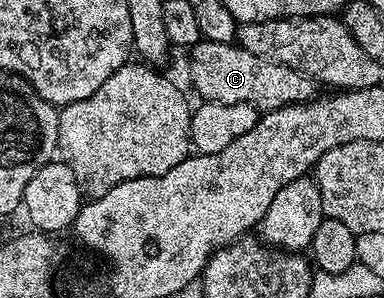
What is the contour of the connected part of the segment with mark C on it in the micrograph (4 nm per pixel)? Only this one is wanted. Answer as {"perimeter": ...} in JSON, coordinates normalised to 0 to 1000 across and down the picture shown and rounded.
{"perimeter":[[[521,131],[500,161],[490,164],[492,268],[508,305],[523,319],[526,339],[557,336],[573,349],[609,349],[633,342],[669,366],[672,379],[714,376],[750,349],[792,349],[828,319],[831,285],[805,255],[792,255],[779,235],[758,235],[758,221],[737,221],[727,208],[695,208],[695,195],[672,195],[643,168],[617,158],[615,144],[573,148],[547,134]]]}

